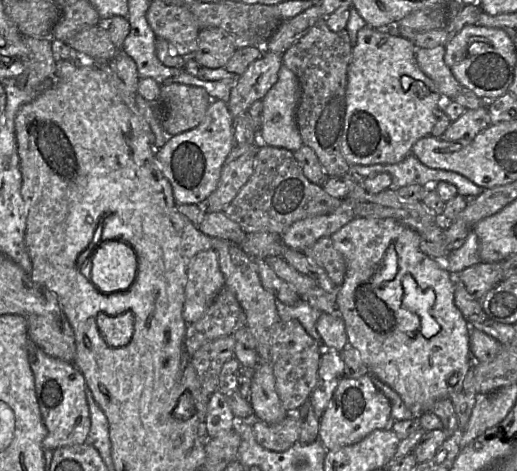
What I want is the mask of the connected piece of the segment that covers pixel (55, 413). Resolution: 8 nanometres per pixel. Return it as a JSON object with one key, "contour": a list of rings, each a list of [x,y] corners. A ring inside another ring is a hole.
{"contour":[[[38,348],[36,353],[30,353],[30,366],[35,377],[35,388],[41,414],[48,434],[43,441],[43,448],[56,450],[59,447],[81,445],[88,441],[91,427],[89,406],[86,398],[86,379],[74,363],[65,362],[46,354]]]}

